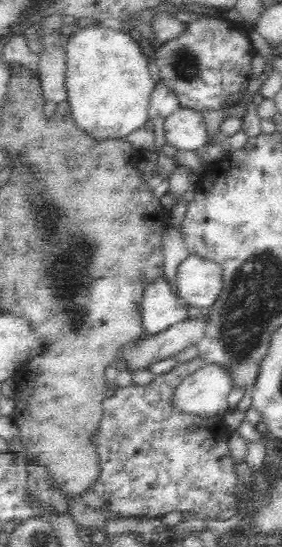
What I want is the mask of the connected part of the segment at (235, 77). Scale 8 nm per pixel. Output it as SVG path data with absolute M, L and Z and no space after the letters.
M197 17L185 24L181 34L156 48L155 62L160 69L161 80L165 80L173 90L179 105L202 112L207 108L225 107L225 101L233 93L246 93L253 75L251 59L254 55L255 49L248 33L242 32L235 23L221 21L217 17Z

